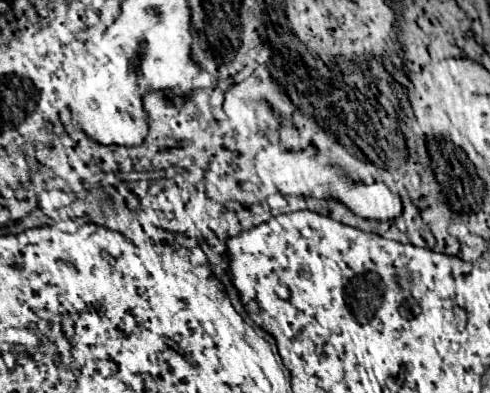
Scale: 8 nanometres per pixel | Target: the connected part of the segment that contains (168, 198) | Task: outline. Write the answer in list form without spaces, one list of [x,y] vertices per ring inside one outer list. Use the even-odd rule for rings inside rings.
[[[160,179],[157,181],[138,181],[133,192],[139,196],[141,204],[154,204],[157,211],[170,213],[173,217],[186,213],[183,192],[175,186],[173,179]]]

